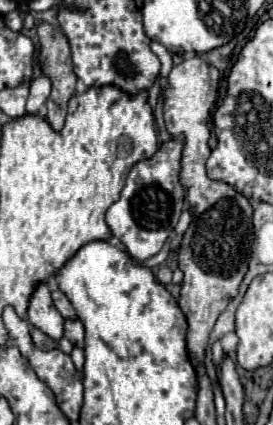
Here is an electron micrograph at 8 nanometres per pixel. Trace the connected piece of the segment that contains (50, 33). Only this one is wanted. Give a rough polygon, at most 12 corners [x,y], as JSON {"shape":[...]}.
{"shape":[[38,25],[40,57],[52,81],[46,121],[64,127],[76,75],[66,35]]}

